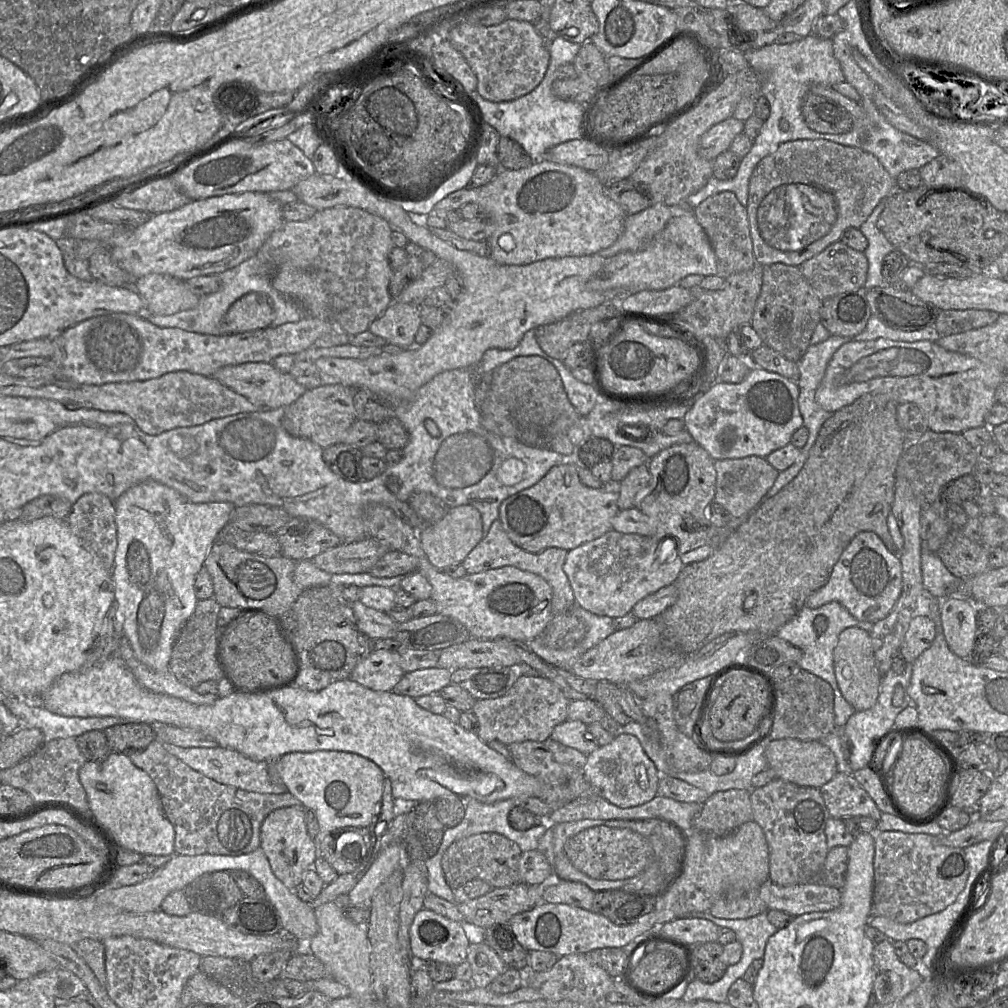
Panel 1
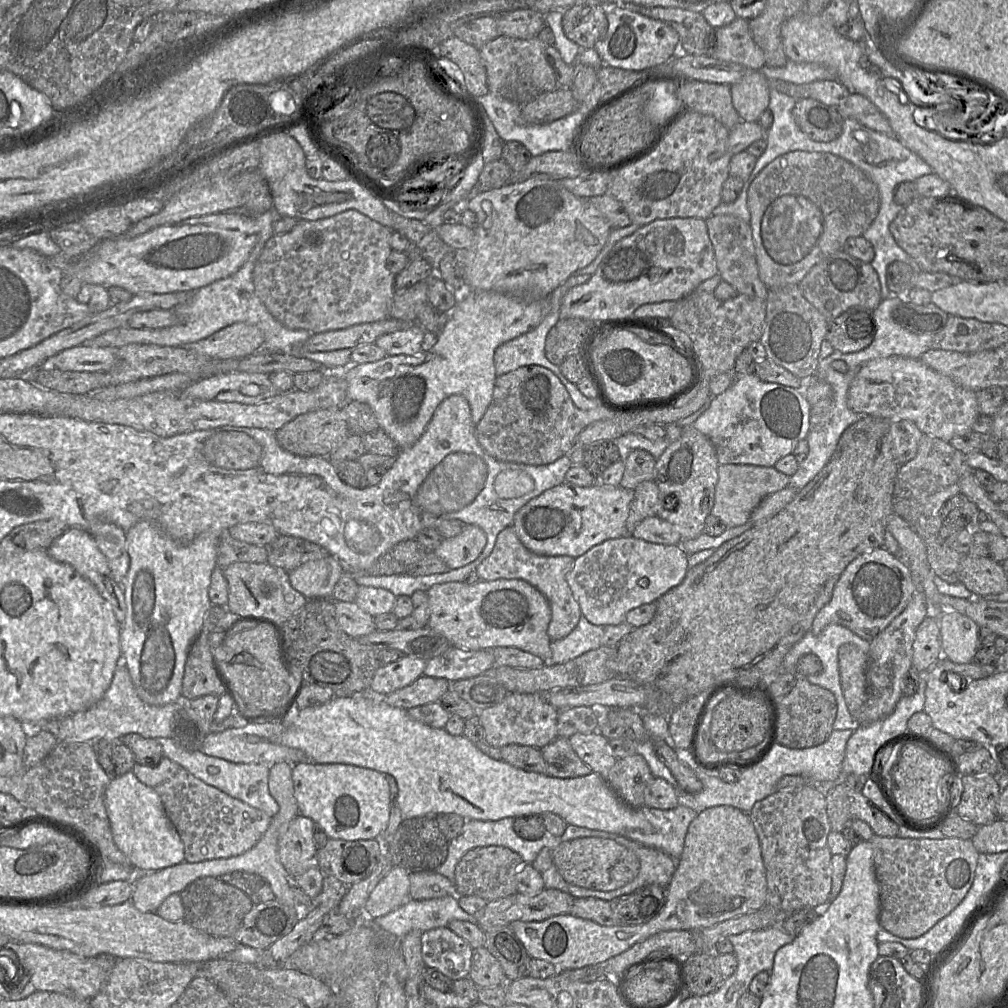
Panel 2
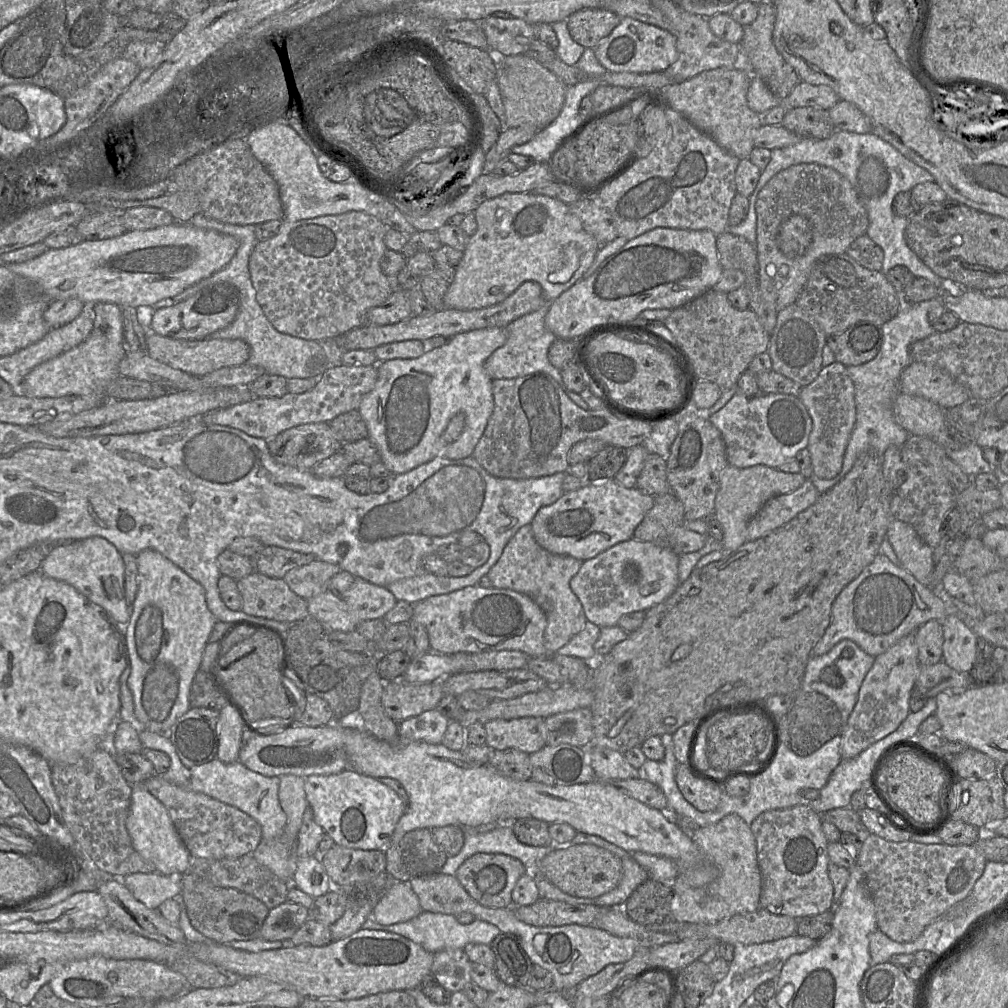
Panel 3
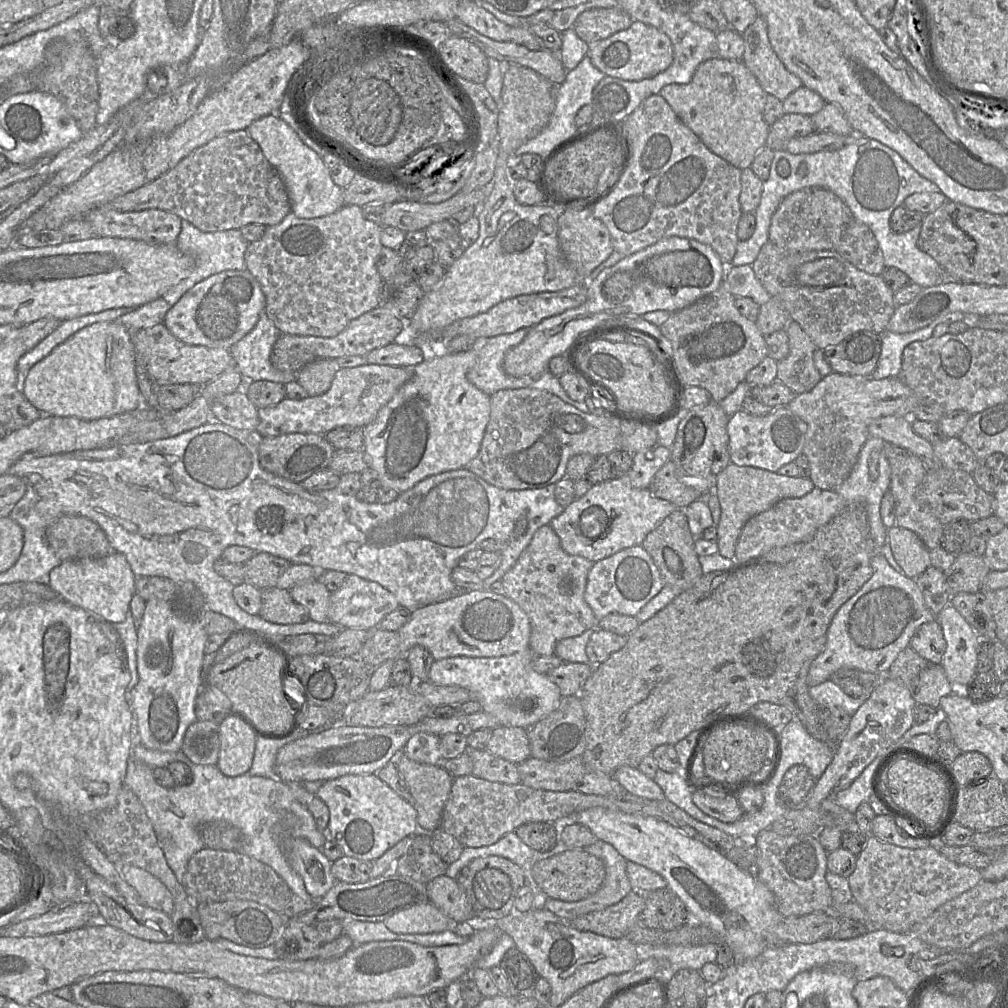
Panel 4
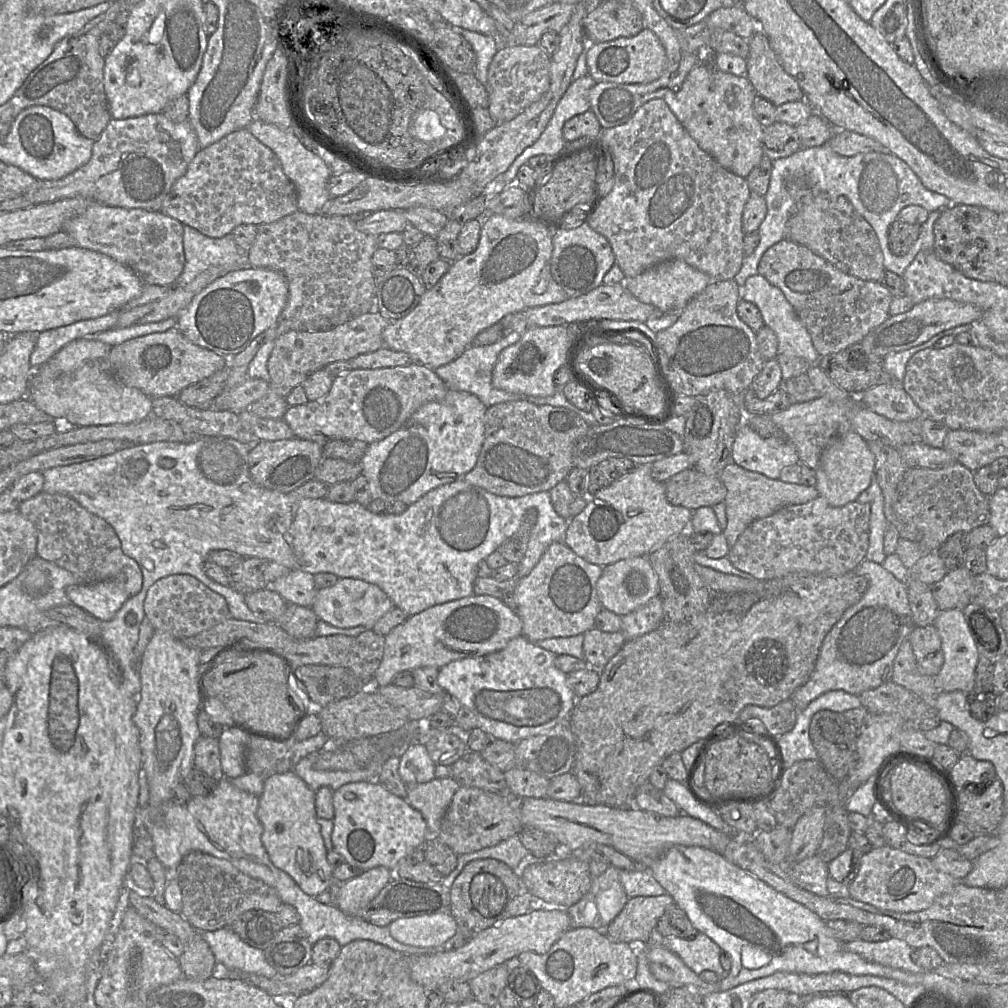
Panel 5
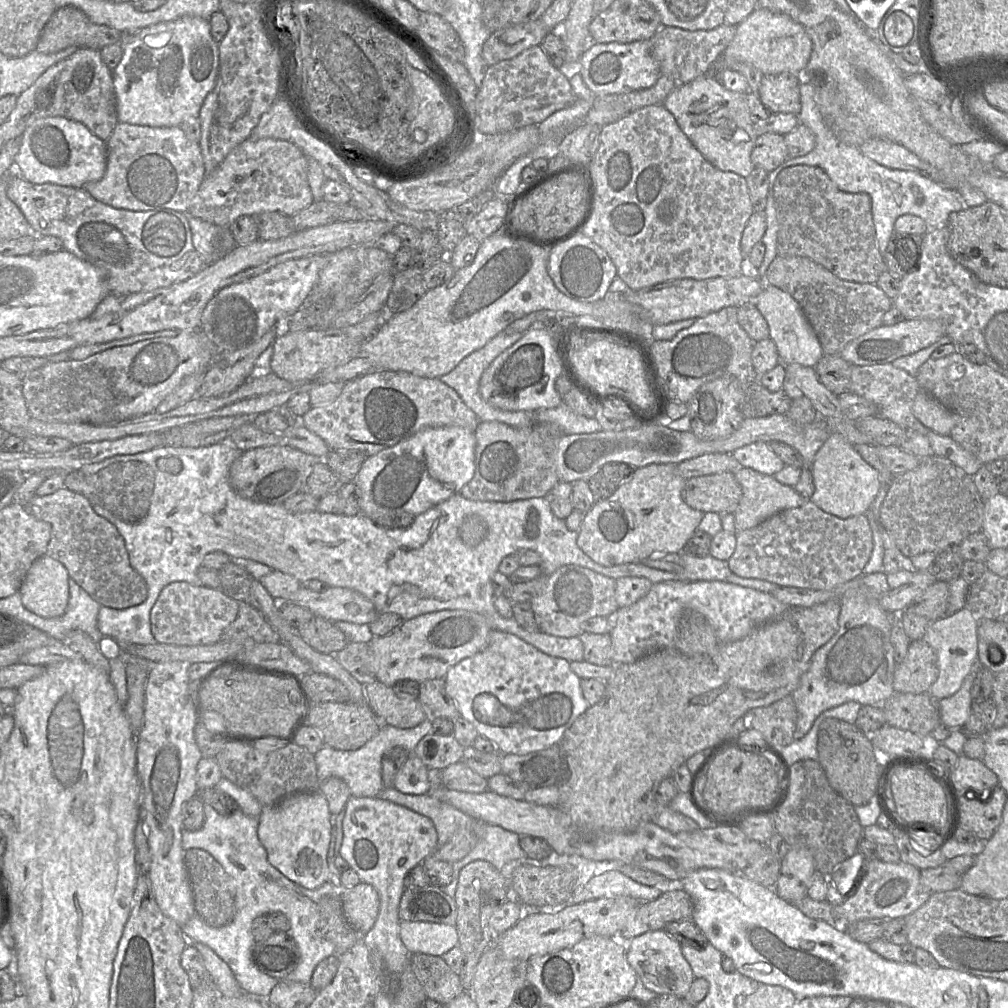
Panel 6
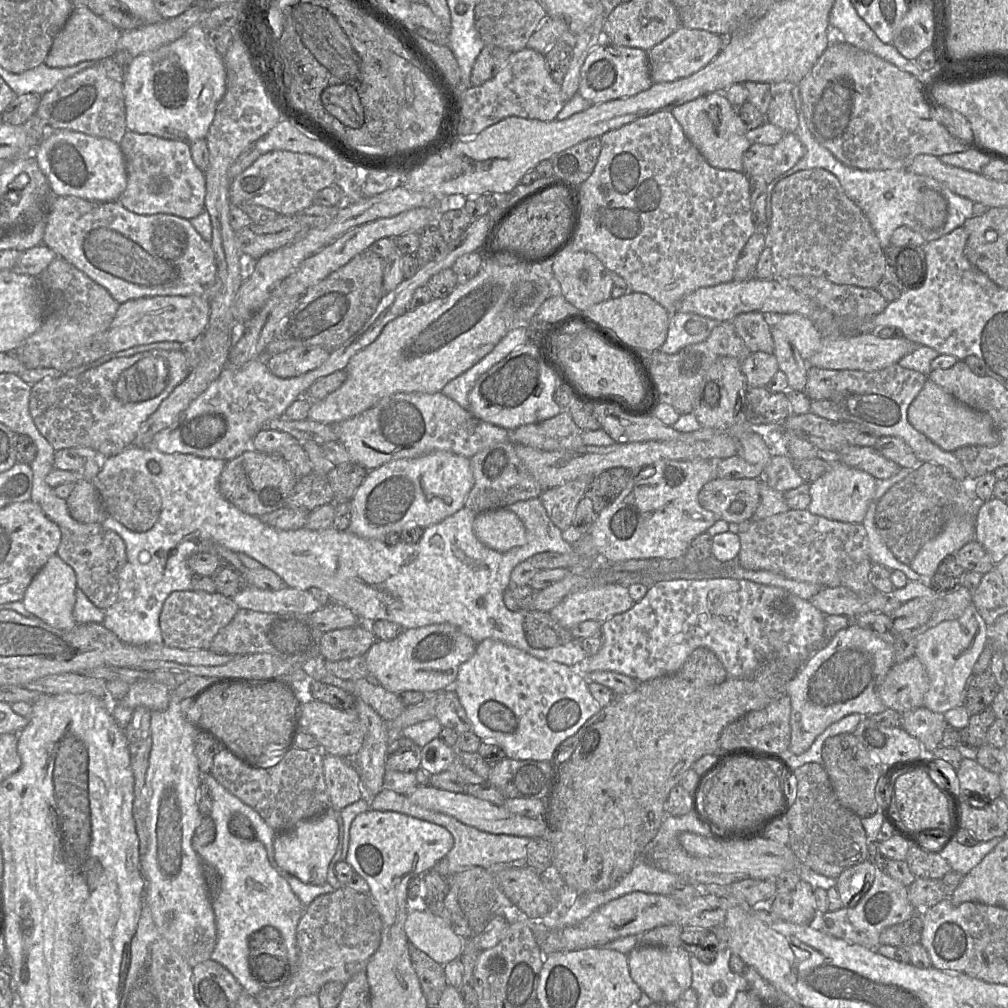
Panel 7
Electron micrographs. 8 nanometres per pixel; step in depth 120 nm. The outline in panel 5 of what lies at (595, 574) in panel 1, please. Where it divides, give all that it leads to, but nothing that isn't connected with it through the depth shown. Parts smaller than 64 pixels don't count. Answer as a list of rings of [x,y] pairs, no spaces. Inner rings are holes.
[[[646,556],[619,560],[603,567],[602,574],[597,581],[597,595],[603,609],[610,610],[619,616],[633,612],[659,594],[658,575]]]

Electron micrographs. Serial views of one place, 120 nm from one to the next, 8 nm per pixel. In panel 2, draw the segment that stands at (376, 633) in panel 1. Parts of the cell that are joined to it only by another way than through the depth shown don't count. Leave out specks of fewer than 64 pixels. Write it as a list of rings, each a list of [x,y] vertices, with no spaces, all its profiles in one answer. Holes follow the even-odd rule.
[[[335,601],[336,619],[341,629],[353,638],[376,631],[374,617],[355,602]]]

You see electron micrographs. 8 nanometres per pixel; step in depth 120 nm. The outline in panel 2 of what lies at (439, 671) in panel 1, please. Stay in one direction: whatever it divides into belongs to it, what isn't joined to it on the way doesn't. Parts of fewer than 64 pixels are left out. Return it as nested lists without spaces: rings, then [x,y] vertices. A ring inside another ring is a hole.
[[[422,675],[411,684],[386,694],[385,701],[391,706],[409,710],[416,706],[439,701],[449,689],[448,680]]]

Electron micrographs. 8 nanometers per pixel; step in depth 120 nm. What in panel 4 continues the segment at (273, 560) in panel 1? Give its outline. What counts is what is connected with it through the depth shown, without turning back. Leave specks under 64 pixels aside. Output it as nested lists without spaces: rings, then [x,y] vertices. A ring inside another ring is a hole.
[[[277,586],[261,590],[262,606],[259,616],[276,624],[296,624],[308,621],[308,610],[296,602],[289,590]]]

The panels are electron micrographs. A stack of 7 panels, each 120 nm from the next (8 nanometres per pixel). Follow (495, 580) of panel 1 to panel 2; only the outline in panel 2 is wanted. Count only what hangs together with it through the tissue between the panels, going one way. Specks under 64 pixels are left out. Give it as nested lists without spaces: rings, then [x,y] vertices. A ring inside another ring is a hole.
[[[520,579],[481,580],[475,584],[446,582],[428,591],[430,617],[428,626],[443,635],[451,647],[484,650],[515,647],[551,662],[548,626],[551,609],[544,595]]]

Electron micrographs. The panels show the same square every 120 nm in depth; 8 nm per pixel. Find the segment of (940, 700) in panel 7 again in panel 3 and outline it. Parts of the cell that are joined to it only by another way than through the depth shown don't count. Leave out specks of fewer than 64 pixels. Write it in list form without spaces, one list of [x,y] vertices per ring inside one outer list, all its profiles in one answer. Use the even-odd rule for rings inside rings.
[[[949,615],[942,621],[942,661],[958,672],[969,673],[976,661],[978,637],[957,615]]]

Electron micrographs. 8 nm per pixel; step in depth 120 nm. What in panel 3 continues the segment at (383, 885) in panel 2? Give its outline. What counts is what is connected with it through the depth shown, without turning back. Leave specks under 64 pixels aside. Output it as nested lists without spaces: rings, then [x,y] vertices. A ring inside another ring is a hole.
[[[398,881],[382,895],[371,913],[376,922],[391,925],[409,921],[422,911],[410,881]]]

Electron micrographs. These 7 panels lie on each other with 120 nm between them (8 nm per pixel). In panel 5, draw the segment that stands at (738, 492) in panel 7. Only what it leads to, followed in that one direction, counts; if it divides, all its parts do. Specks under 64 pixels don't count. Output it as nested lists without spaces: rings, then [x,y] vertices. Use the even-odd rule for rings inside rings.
[[[693,468],[683,470],[664,481],[669,503],[692,511],[724,502],[727,489],[720,476],[710,476]]]

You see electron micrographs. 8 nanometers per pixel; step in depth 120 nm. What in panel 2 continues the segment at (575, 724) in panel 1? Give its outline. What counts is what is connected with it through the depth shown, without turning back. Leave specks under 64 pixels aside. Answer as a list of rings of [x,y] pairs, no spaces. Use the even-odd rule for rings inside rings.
[[[599,731],[591,734],[576,733],[568,741],[580,759],[602,777],[608,774],[617,761],[608,740]]]

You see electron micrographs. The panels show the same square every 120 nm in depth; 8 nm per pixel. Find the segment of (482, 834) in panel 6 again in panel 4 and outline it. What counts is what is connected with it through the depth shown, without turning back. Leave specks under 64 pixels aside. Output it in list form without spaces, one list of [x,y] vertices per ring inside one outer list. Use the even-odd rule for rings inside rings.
[[[509,832],[501,837],[497,842],[488,846],[477,848],[464,847],[460,857],[449,864],[445,875],[456,879],[460,870],[475,858],[487,856],[499,856],[506,858],[519,865],[524,873],[525,883],[531,887],[534,893],[534,907],[544,909],[547,896],[541,891],[535,882],[532,869],[535,863],[555,855],[560,850],[560,845],[552,851],[539,852],[523,843],[513,832]]]

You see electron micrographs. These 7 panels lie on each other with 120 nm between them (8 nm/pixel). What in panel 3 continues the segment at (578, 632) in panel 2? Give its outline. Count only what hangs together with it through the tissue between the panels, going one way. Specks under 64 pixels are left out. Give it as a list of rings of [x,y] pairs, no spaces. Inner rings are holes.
[[[589,620],[582,630],[576,634],[566,645],[558,649],[557,653],[564,656],[578,657],[589,666],[599,660],[594,644],[600,635],[601,628]]]

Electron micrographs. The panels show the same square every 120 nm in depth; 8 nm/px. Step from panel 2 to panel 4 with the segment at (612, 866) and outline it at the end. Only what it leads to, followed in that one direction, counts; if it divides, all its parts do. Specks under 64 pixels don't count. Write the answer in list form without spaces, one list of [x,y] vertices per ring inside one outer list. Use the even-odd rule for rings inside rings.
[[[564,848],[555,855],[535,863],[532,875],[548,898],[573,902],[596,893],[604,882],[606,872],[603,861],[598,857],[581,848]]]

